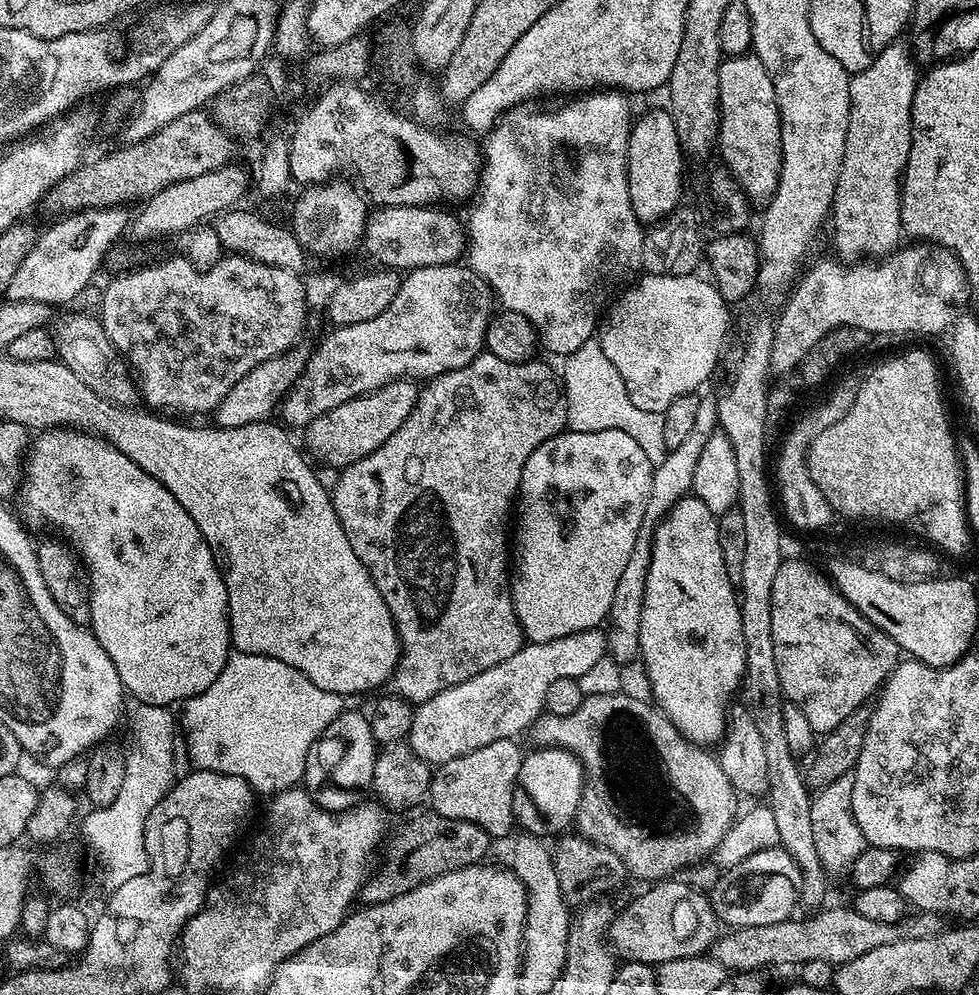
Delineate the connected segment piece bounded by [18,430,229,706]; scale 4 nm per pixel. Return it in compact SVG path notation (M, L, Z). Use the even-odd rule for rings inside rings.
M44 430L39 433L40 436L37 438L35 437L34 444L36 448L31 453L30 459L23 465L22 472L23 474L30 474L30 478L22 478L22 483L18 489L18 496L21 501L26 505L27 511L31 513L34 510L34 506L40 506L40 504L46 504L46 514L30 514L31 519L33 521L39 522L41 525L49 525L52 528L57 528L58 531L61 532L62 535L65 536L63 539L67 541L69 545L75 551L78 553L78 556L81 556L82 559L84 559L84 564L86 567L88 567L88 584L86 583L86 603L88 602L88 616L90 619L92 619L92 628L90 627L91 635L94 637L97 644L100 645L100 648L102 651L105 652L106 655L108 655L108 660L110 663L112 663L112 667L115 669L116 677L120 680L121 685L125 689L128 688L130 691L133 692L136 696L141 696L139 699L141 701L147 702L149 704L159 704L161 706L168 706L171 705L171 700L177 700L177 702L183 701L185 698L193 695L197 691L198 685L201 683L200 675L204 672L204 667L208 664L208 659L213 656L214 659L217 660L217 662L223 661L226 656L226 651L224 652L224 644L226 648L226 641L229 639L227 625L226 625L226 609L228 606L228 595L226 594L224 590L224 580L222 577L221 569L218 567L217 561L214 559L214 553L211 548L209 548L208 543L204 541L203 536L201 536L200 531L198 530L198 526L192 521L192 519L188 516L188 511L184 509L184 507L181 506L170 493L167 492L167 490L158 483L153 476L147 476L144 471L142 471L141 468L137 466L137 464L131 460L130 458L126 458L126 454L122 454L119 452L113 444L107 443L107 441L98 439L95 435L92 434L80 434L77 436L80 436L76 440L76 444L74 441L71 440L68 436L63 436L63 431L60 430Z

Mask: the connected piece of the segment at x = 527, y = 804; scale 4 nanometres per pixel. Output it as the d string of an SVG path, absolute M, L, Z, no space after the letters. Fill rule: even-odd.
M540 746L520 761L519 790L512 796L512 815L525 833L559 833L564 823L575 817L580 806L580 795L584 792L584 767L574 753L566 748Z

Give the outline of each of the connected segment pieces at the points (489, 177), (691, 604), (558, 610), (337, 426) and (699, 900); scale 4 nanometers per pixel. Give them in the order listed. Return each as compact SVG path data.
M588 90L569 99L572 101L562 105L561 108L532 108L533 106L512 108L505 112L483 137L485 140L484 144L482 143L480 186L478 195L471 201L472 213L466 216L467 263L487 281L495 299L499 303L501 300L501 305L505 309L516 311L530 321L536 329L542 348L553 352L557 358L569 356L571 352L578 350L578 346L593 339L598 328L595 308L602 307L604 299L612 291L615 293L621 286L627 285L642 268L642 248L646 232L636 216L628 185L628 133L634 123L634 115L632 116L631 110L628 109L628 100L624 96L627 95L620 90Z
M694 494L678 501L656 530L653 558L646 578L638 656L644 659L644 672L652 687L651 699L681 737L697 746L719 745L730 724L729 713L724 713L724 707L731 702L740 683L746 680L747 648L744 645L738 592L722 562L717 517L708 509L706 502Z
M613 428L597 432L565 430L560 435L552 436L546 442L542 442L526 458L518 493L520 525L517 528L515 525L514 528L514 571L511 573L510 583L512 585L512 605L516 611L516 617L521 628L524 629L525 637L531 643L545 643L548 640L562 638L564 635L574 634L578 631L595 629L605 623L611 610L611 598L614 596L615 584L618 582L619 575L622 574L623 567L626 566L630 550L634 547L638 528L645 513L646 502L650 498L653 469L653 462L650 458L646 458L642 446L638 446L638 442L634 442L634 438L630 438L630 434Z
M396 382L391 387L385 386L375 392L356 396L342 406L334 406L330 411L314 416L306 428L307 451L312 451L320 460L329 460L335 466L351 464L354 458L368 455L404 421L409 403L408 388L404 384L407 383Z
M661 878L645 890L641 896L636 896L617 916L611 917L606 929L607 939L623 959L637 964L651 964L659 966L670 962L674 958L686 958L707 953L716 943L722 932L722 921L716 915L711 899L705 893L698 892L683 879Z

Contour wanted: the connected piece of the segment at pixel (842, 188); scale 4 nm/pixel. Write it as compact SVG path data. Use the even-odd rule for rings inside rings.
M900 38L893 40L870 66L855 73L848 82L850 118L846 126L844 157L836 179L836 193L830 213L830 224L836 227L836 248L841 252L839 255L848 262L856 262L861 258L883 258L901 243L900 189L904 164L908 161L912 145L912 103L918 83L918 64L914 53L902 41Z

